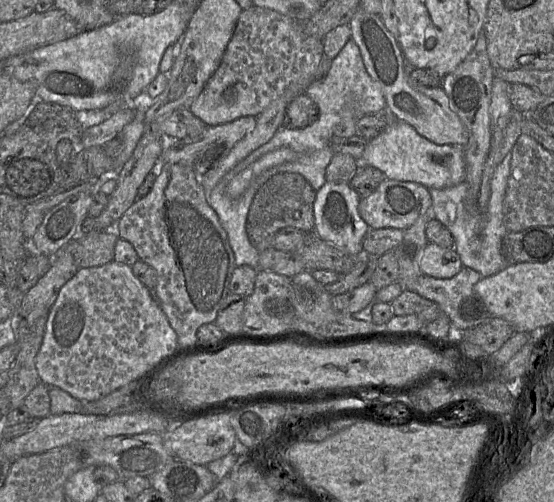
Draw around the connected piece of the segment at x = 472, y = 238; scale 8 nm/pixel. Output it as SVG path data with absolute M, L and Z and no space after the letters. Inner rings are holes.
M511 153L496 167L491 183L490 197L484 211L475 211L468 206L468 186L465 180L446 188L429 188L432 205L431 215L443 223L454 238L454 249L460 255L463 266L470 267L482 277L497 274L510 266L501 253L501 244L509 232L504 224L503 207L510 173Z

